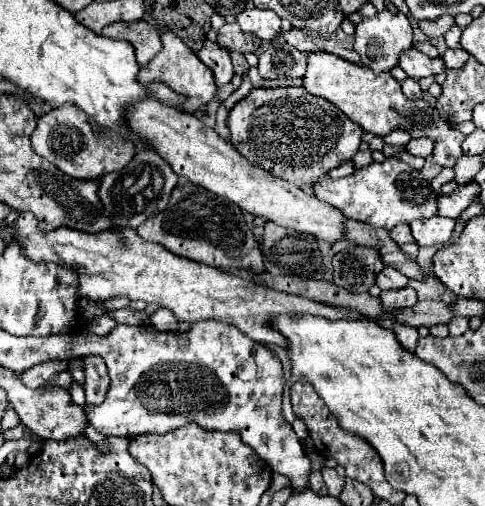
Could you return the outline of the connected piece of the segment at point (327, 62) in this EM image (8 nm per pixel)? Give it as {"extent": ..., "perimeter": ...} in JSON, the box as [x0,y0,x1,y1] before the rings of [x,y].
{"extent":[303,52,465,166],"perimeter":[[[311,52],[307,56],[307,72],[303,76],[303,86],[311,94],[333,102],[337,108],[341,108],[341,112],[345,112],[349,116],[349,120],[359,124],[365,132],[387,136],[389,132],[403,128],[411,134],[411,138],[419,138],[419,136],[431,138],[435,142],[433,158],[439,166],[441,166],[441,162],[437,158],[453,156],[453,166],[455,166],[457,158],[461,158],[461,154],[463,154],[461,144],[465,140],[465,134],[461,130],[457,130],[453,124],[443,122],[443,118],[435,112],[435,108],[431,108],[429,102],[425,102],[423,98],[409,100],[401,92],[401,84],[389,72],[375,74],[363,64],[347,62],[335,54]]]}

